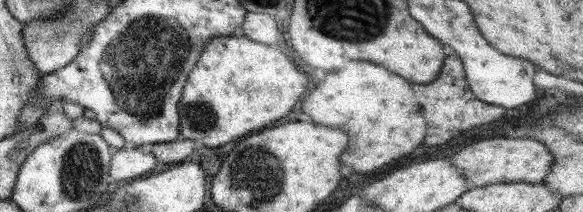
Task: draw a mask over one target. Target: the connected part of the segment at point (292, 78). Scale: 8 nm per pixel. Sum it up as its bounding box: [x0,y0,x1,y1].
[177,36,307,148]

